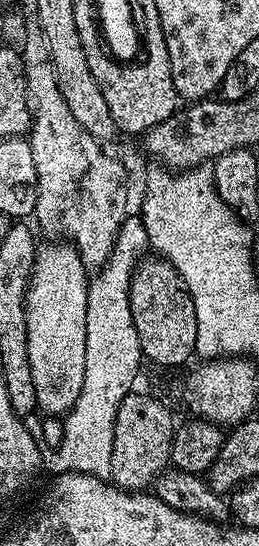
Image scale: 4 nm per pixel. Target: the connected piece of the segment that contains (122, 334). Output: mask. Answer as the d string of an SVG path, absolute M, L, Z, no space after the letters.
M94 281L90 285L87 296L87 364L83 388L74 406L64 415L63 444L59 444L59 448L47 458L47 466L49 462L50 468L57 474L93 474L96 478L108 479L113 473L111 452L115 440L115 412L119 412L119 404L134 389L139 347L132 325L113 326L113 306L109 302L101 302L104 294L103 283Z

